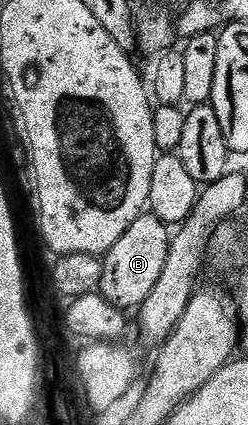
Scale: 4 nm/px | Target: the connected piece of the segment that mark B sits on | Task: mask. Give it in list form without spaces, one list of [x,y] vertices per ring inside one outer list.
[[[150,212],[137,216],[134,224],[122,232],[122,240],[118,240],[118,244],[114,244],[114,248],[103,255],[104,267],[99,293],[116,307],[138,308],[148,299],[150,292],[154,292],[154,284],[162,280],[162,268],[166,268],[166,256],[170,252],[171,243],[172,234],[165,222]]]

